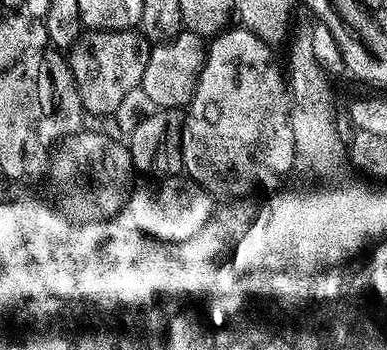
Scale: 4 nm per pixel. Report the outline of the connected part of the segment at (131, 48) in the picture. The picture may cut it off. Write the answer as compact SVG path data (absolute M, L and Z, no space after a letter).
M87 30L80 34L69 50L71 77L77 86L81 106L88 117L114 117L118 104L139 87L145 72L149 51L148 41L138 31L97 32Z

